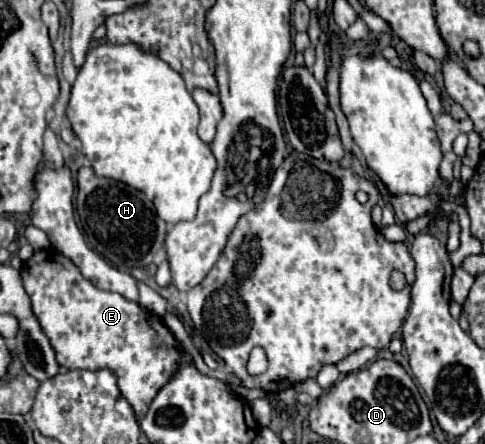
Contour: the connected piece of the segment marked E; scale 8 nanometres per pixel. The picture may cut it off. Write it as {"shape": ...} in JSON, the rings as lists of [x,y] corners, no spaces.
{"shape":[[[43,249],[33,253],[33,257],[27,259],[21,267],[21,279],[25,291],[31,297],[33,313],[57,353],[57,363],[67,369],[91,369],[91,371],[111,369],[117,375],[117,385],[121,389],[121,395],[133,407],[137,421],[145,417],[151,401],[155,399],[159,389],[167,385],[169,379],[177,373],[181,361],[193,363],[193,357],[183,349],[183,345],[175,339],[175,335],[157,315],[141,307],[139,303],[125,299],[119,293],[97,289],[95,285],[91,285],[91,281],[87,281],[79,273],[79,269],[71,259],[67,259],[55,249]]]}

